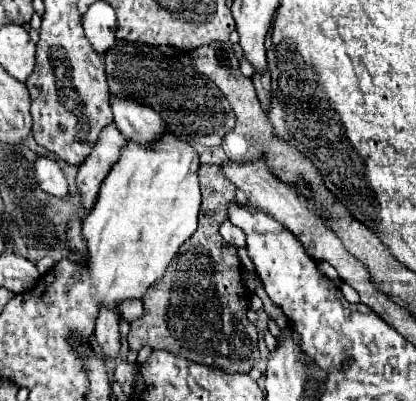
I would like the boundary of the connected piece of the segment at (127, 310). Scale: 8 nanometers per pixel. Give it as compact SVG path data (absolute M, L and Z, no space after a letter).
M128 300L128 302L120 304L120 306L122 306L122 314L124 314L124 318L126 318L128 322L138 320L138 318L142 316L142 312L144 312L144 306L142 306L140 300Z

